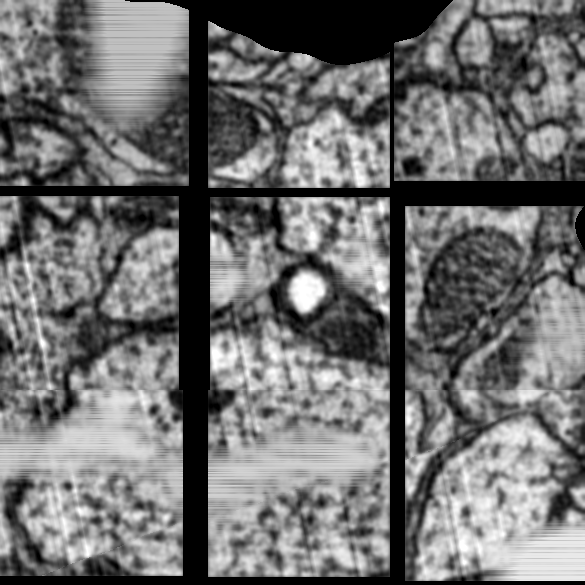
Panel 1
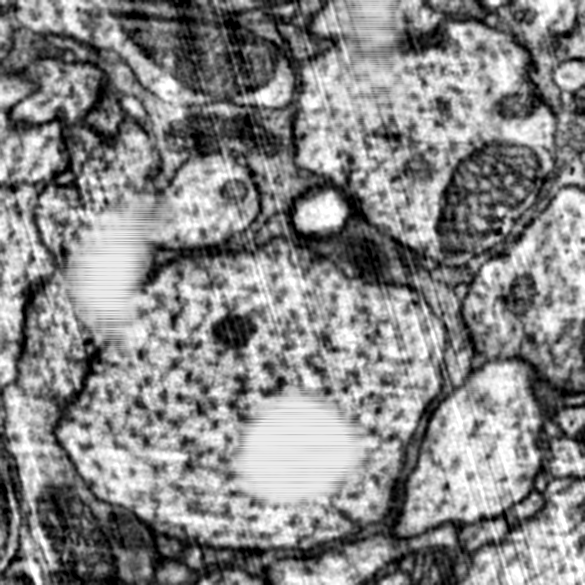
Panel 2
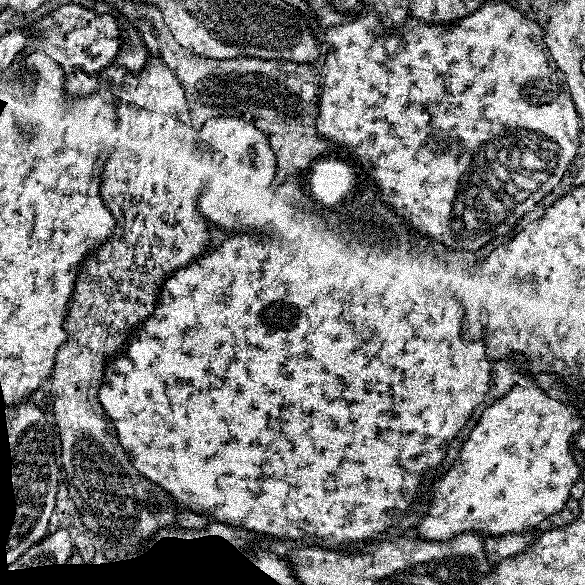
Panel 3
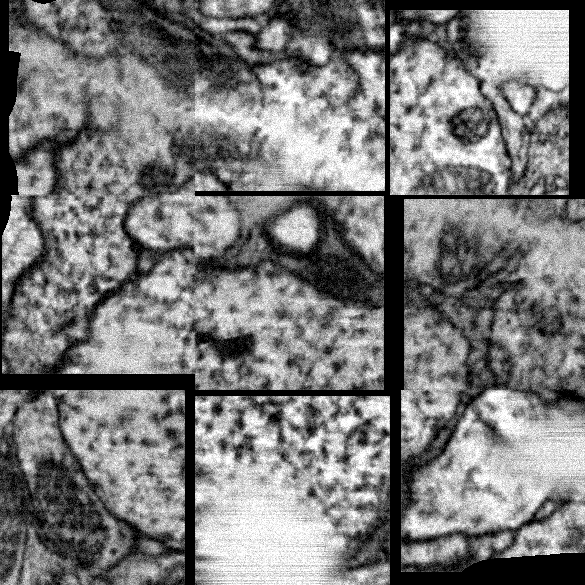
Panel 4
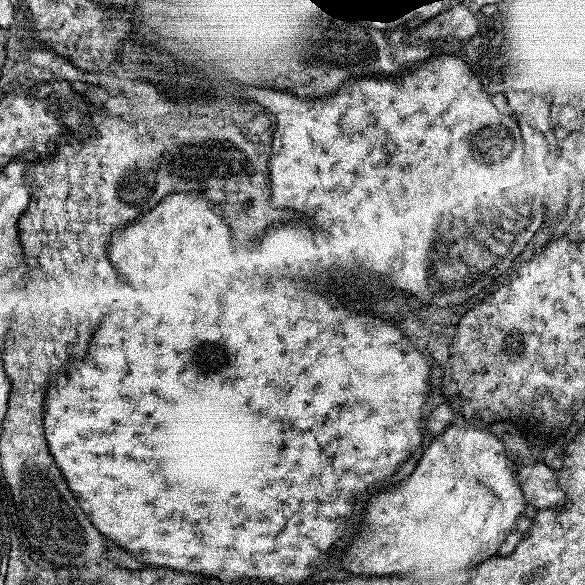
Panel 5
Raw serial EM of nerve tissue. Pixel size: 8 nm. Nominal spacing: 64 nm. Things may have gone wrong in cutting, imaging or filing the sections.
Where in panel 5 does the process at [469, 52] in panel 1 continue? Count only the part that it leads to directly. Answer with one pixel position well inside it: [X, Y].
[458, 25]

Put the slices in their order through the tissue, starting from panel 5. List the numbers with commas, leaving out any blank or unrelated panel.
5, 4, 3, 2, 1

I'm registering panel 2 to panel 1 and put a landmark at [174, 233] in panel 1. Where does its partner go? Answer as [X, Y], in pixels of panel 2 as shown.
[225, 157]

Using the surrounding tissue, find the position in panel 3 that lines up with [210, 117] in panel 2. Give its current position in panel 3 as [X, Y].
[238, 75]

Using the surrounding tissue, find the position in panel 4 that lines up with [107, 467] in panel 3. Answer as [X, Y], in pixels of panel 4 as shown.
[76, 504]

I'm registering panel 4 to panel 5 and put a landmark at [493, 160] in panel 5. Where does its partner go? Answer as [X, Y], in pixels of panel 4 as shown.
[469, 141]

